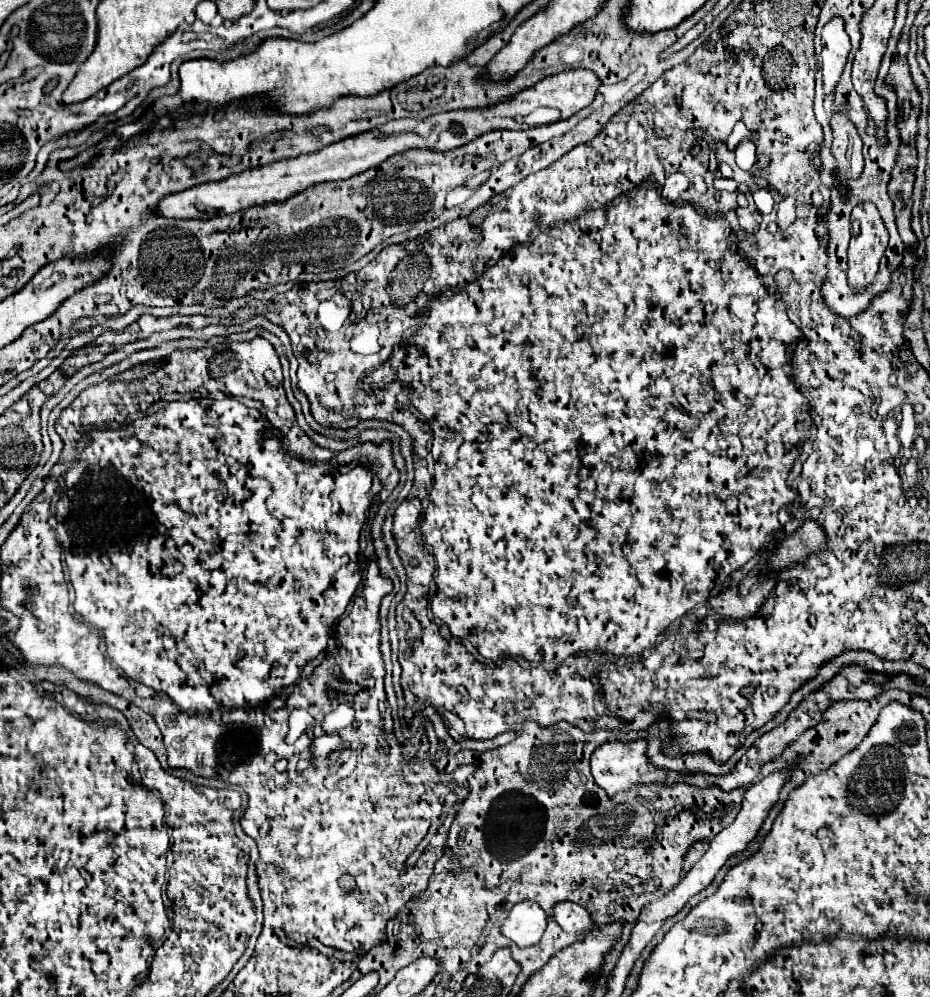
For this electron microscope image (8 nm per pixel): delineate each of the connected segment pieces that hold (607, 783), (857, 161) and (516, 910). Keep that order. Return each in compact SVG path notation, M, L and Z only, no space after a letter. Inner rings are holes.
M643 739L639 741L631 741L631 743L603 743L601 747L597 747L591 755L591 771L595 777L595 783L609 795L613 797L617 791L629 791L633 787L639 785L649 785L649 783L657 783L657 785L673 785L679 779L679 775L675 775L673 771L661 771L655 769L649 761L649 757L645 755L647 743Z
M833 113L831 117L831 129L833 129L833 155L839 163L839 169L835 171L839 181L857 179L863 171L863 141L853 125L853 121L843 113Z
M521 901L511 907L501 925L501 935L511 939L517 947L533 947L541 941L547 927L547 915L535 901Z

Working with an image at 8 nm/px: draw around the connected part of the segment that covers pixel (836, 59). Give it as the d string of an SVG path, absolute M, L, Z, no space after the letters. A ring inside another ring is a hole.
M833 17L823 27L821 35L823 35L823 51L821 51L823 85L825 85L825 95L831 95L845 67L851 43L849 43L849 35L845 31L845 23L841 17Z

